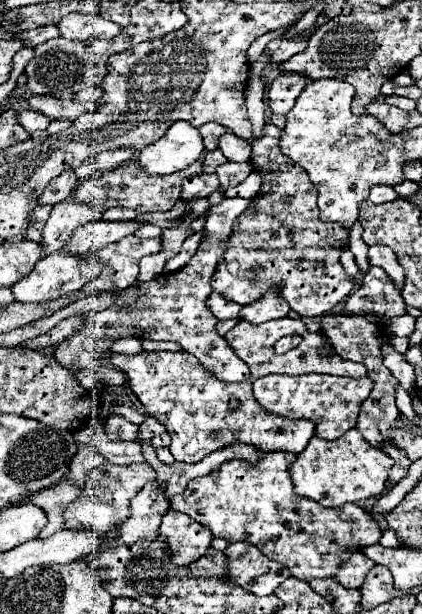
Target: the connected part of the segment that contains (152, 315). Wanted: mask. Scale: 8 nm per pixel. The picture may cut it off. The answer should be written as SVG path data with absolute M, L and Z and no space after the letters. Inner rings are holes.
M225 198L221 204L209 210L205 222L205 238L201 248L193 254L193 258L177 272L161 274L149 282L137 282L131 288L123 290L109 308L97 314L89 314L83 320L83 328L65 338L55 346L55 358L65 368L73 370L89 370L95 372L103 360L109 358L109 348L115 340L125 336L135 336L141 340L173 340L185 352L193 354L201 366L221 382L243 382L249 378L249 368L245 362L237 358L237 354L229 348L223 336L215 332L217 318L209 312L207 300L213 292L209 280L217 268L217 260L225 252L225 242L231 234L233 220L245 212L249 206L247 198Z

